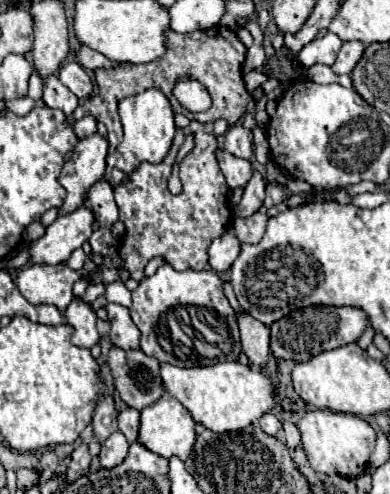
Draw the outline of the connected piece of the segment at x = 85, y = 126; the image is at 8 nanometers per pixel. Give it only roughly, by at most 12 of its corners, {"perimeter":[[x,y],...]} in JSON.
{"perimeter":[[84,116],[74,122],[74,132],[78,138],[96,132],[96,120]]}

